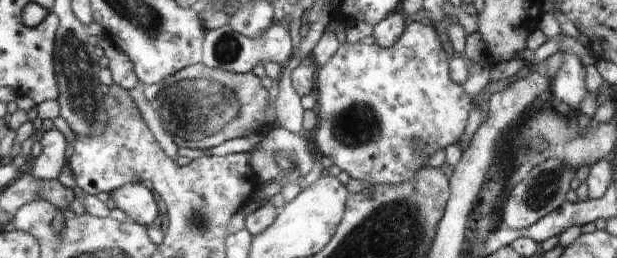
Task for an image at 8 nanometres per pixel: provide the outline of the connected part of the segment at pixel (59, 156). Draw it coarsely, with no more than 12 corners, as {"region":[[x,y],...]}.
{"region":[[53,127],[31,158],[31,176],[58,180],[67,158],[65,136]]}

